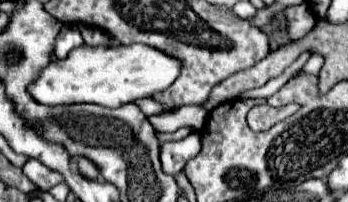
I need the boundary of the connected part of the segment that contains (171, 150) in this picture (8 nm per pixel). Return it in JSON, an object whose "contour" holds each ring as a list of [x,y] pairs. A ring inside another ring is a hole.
{"contour":[[[192,132],[190,136],[186,136],[184,140],[178,140],[178,142],[164,142],[162,152],[160,152],[164,172],[172,174],[172,176],[182,172],[186,162],[192,156],[196,156],[200,152],[200,148],[202,148],[200,132]]]}

